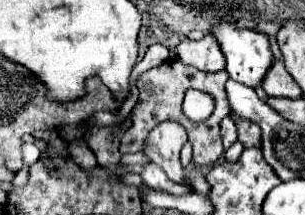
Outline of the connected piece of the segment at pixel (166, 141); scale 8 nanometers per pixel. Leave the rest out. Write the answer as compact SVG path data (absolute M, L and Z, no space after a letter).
M161 123L157 129L151 131L143 153L157 163L173 183L187 183L185 171L179 161L179 151L187 143L187 133L177 123Z

